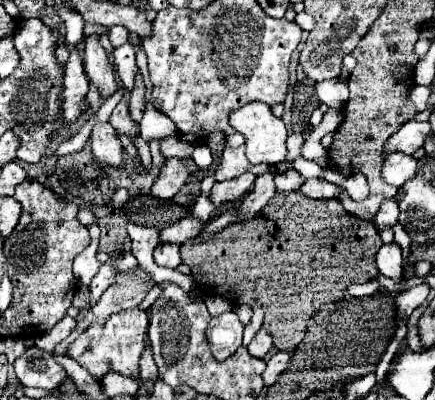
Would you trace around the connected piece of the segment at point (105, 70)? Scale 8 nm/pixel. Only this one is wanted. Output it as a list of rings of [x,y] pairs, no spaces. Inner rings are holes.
[[[98,35],[84,37],[84,71],[88,81],[100,91],[104,99],[112,97],[120,87],[116,83],[114,65],[110,63]]]

